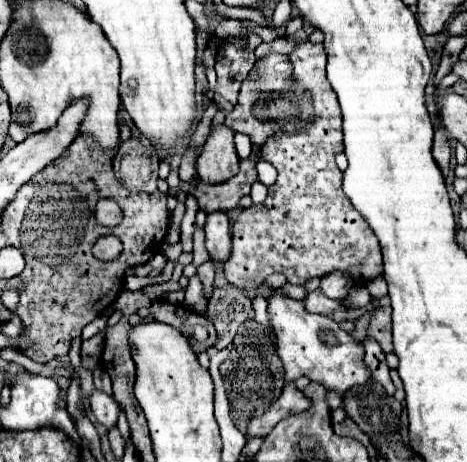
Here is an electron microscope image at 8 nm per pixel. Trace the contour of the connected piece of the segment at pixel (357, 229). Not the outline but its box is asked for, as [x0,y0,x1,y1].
[224,40,382,290]

